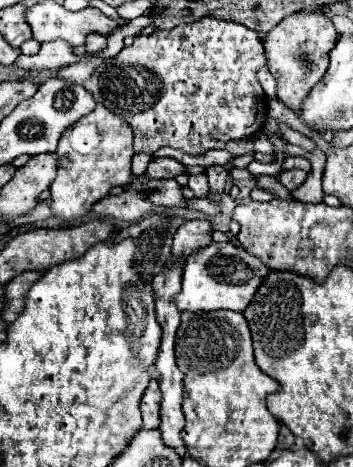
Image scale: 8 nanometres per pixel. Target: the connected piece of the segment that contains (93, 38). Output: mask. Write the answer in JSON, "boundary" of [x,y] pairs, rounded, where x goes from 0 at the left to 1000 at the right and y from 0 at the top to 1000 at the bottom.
{"boundary":[[[249,75],[249,84],[244,84],[244,109],[249,113],[278,113],[278,109],[300,105],[300,92],[306,88],[289,75]]]}

